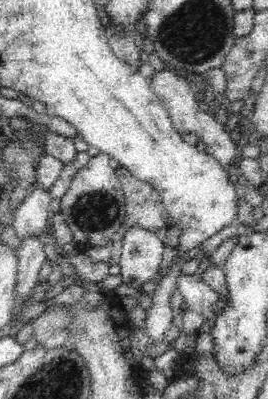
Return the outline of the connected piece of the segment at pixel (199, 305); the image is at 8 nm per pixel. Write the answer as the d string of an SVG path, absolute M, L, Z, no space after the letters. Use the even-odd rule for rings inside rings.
M182 275L176 283L176 288L183 295L184 302L191 311L204 316L205 319L215 318L218 294L202 278Z

